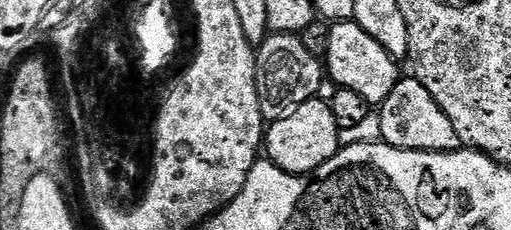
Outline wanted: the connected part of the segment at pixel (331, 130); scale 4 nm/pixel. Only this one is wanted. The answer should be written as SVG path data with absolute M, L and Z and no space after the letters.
M317 98L304 102L284 118L273 121L264 132L264 152L270 163L275 164L280 170L291 172L293 176L304 176L314 172L324 162L331 160L339 147L340 129L336 126L336 118L332 114L329 103Z

